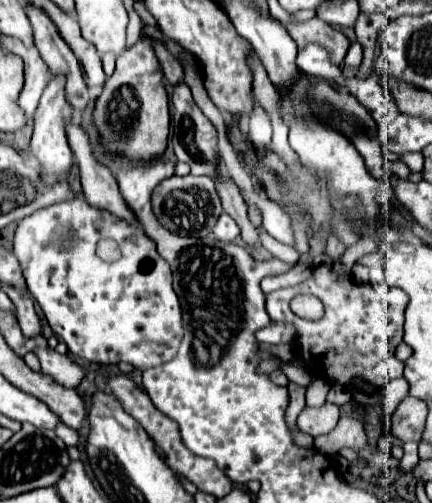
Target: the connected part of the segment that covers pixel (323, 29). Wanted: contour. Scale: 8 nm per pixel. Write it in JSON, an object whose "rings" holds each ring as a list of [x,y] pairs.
{"rings":[[[317,17],[309,21],[301,21],[301,23],[281,23],[281,25],[291,33],[291,37],[295,37],[297,49],[305,49],[309,43],[317,43],[325,47],[333,65],[341,65],[351,45],[349,39],[341,31],[333,29],[329,23]]]}

